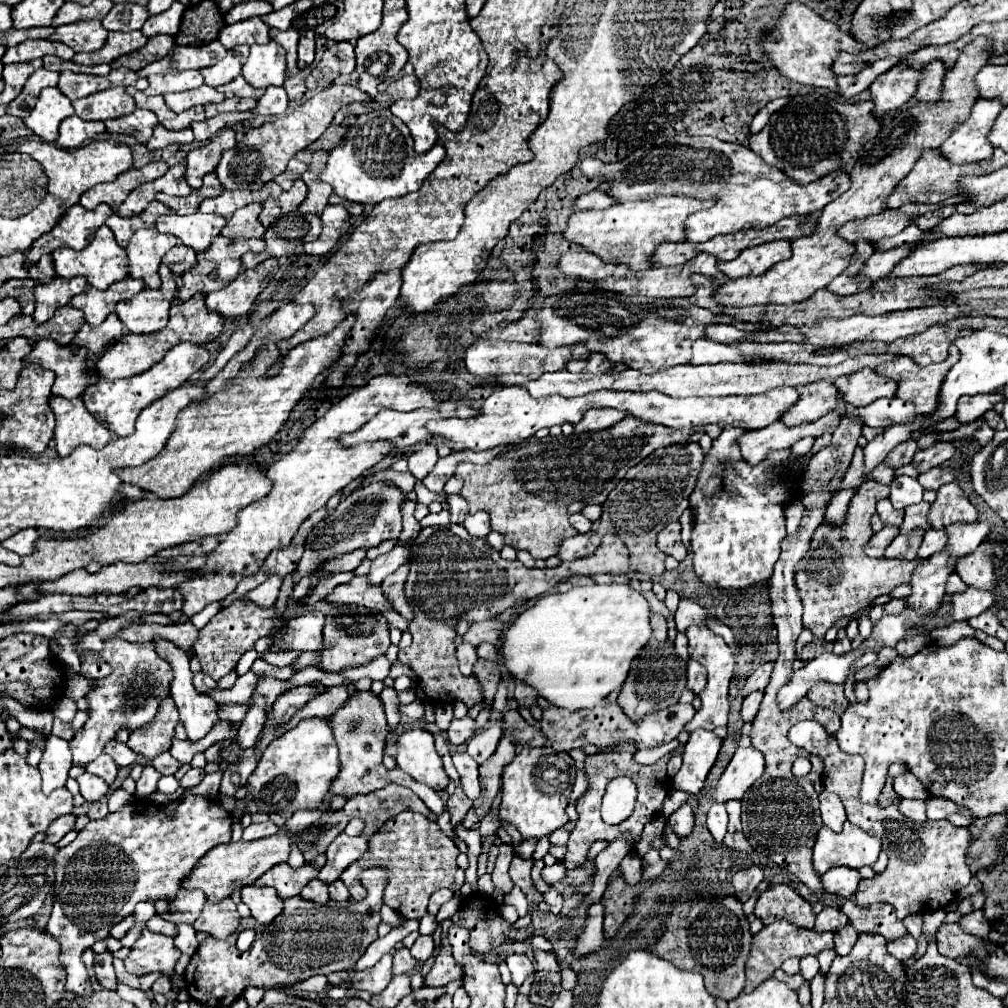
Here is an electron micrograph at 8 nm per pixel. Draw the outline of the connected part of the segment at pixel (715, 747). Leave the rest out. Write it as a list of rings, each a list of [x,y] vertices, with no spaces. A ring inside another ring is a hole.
[[[695,729],[685,745],[683,765],[673,777],[673,787],[687,793],[699,793],[707,779],[707,773],[717,759],[719,749],[721,739],[713,731]]]

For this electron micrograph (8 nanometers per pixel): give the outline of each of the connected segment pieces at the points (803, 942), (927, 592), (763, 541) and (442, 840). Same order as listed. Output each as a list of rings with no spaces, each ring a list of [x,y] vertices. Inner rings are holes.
[[[775,921],[771,925],[765,925],[755,937],[753,937],[753,947],[751,947],[751,957],[747,961],[747,983],[745,991],[753,991],[763,979],[771,977],[775,969],[781,967],[781,963],[793,955],[803,957],[803,955],[817,955],[821,949],[833,949],[833,933],[829,931],[815,931],[815,929],[801,929],[789,921]]]
[[[943,549],[917,565],[909,581],[913,587],[911,595],[907,597],[909,607],[919,609],[921,613],[931,613],[941,605],[945,597],[945,583],[949,575],[955,573],[955,567],[949,567],[949,559],[949,551]]]
[[[725,427],[721,435],[713,439],[713,445],[705,455],[697,485],[689,497],[689,507],[695,515],[691,539],[693,567],[697,577],[709,587],[743,589],[753,583],[771,579],[771,571],[781,553],[781,541],[785,539],[785,507],[801,495],[799,491],[791,491],[785,483],[781,483],[781,475],[803,475],[803,469],[807,469],[807,463],[811,461],[809,455],[795,457],[791,449],[783,449],[771,451],[761,463],[751,465],[743,461],[737,443],[737,439],[745,433],[749,431],[739,431],[739,427]]]
[[[405,811],[389,819],[381,827],[381,831],[373,835],[367,853],[347,867],[347,871],[341,875],[341,881],[345,881],[351,897],[355,901],[361,901],[365,897],[365,887],[359,879],[359,873],[371,867],[381,867],[389,877],[385,887],[385,903],[391,905],[397,913],[401,913],[403,919],[421,919],[427,913],[429,897],[441,887],[447,889],[453,887],[453,877],[457,871],[455,863],[457,855],[459,849],[439,829],[435,821],[423,817],[421,813]],[[431,841],[437,841],[437,845],[433,845]]]

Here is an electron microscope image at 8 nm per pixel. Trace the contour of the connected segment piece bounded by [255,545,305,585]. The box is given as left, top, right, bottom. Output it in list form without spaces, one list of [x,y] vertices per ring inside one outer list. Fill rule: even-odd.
[[[303,545],[271,551],[269,559],[267,559],[267,561],[263,563],[263,567],[255,573],[255,575],[259,577],[259,585],[261,585],[267,577],[271,577],[271,575],[279,575],[279,577],[289,575],[289,573],[297,567],[299,559],[303,557],[303,551],[305,551]]]

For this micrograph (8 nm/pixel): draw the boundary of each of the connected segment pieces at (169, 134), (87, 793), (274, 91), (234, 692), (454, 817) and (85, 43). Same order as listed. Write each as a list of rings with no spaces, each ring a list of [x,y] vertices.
[[[161,123],[155,125],[155,131],[147,143],[149,149],[161,149],[161,147],[167,147],[171,143],[191,143],[193,141],[193,133],[191,129],[185,129],[185,131],[167,131]]]
[[[83,773],[77,777],[81,795],[87,801],[101,801],[107,793],[109,793],[109,785],[103,783],[103,779],[99,779],[99,775],[91,775],[91,773]]]
[[[267,87],[265,95],[253,109],[255,115],[281,115],[287,111],[287,93],[283,87]]]
[[[245,673],[237,679],[237,683],[231,687],[231,689],[211,689],[207,695],[213,697],[219,705],[225,705],[225,703],[247,703],[257,681],[261,677],[253,675],[253,673]]]
[[[457,785],[455,793],[447,799],[447,809],[451,813],[451,825],[453,827],[463,821],[472,805],[473,801],[467,799],[465,793],[463,793],[463,789],[461,789],[461,785]]]
[[[91,19],[91,21],[77,21],[77,23],[67,23],[67,25],[59,25],[55,29],[55,33],[51,35],[53,41],[61,41],[65,45],[69,45],[73,51],[81,53],[81,51],[97,51],[103,47],[103,43],[107,41],[109,31],[101,25],[99,19]]]

